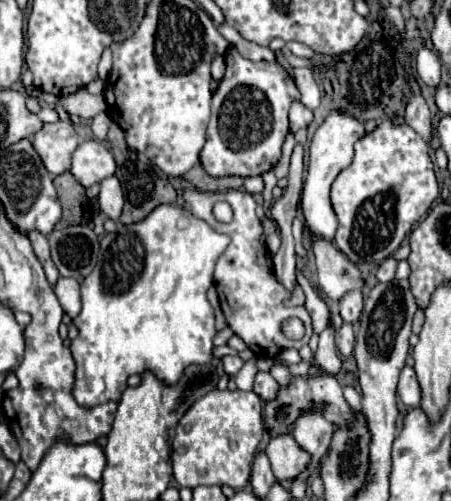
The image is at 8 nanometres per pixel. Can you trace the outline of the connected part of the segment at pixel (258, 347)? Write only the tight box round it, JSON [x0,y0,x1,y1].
[183,188,313,358]

